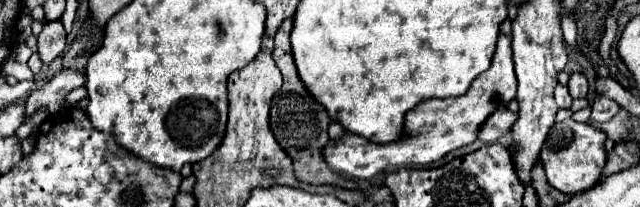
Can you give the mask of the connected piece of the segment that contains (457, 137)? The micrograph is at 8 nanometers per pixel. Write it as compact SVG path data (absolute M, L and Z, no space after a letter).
M500 34L496 44L496 54L492 58L492 66L480 74L466 94L444 98L444 100L424 100L416 108L412 108L406 114L404 124L404 136L390 142L390 144L376 144L368 142L362 136L356 136L352 132L344 132L344 136L336 142L328 142L324 146L324 160L336 174L346 174L350 178L372 178L374 174L388 170L388 168L400 168L410 164L432 164L438 162L448 152L472 144L476 140L476 132L480 124L500 106L506 106L516 96L516 74L514 74L514 62L512 62L512 48L510 38Z

